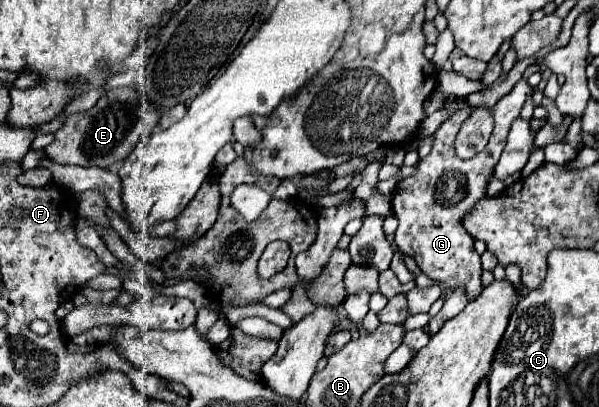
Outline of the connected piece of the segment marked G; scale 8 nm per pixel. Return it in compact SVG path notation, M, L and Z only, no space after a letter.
M523 79L515 85L515 89L509 95L505 95L491 109L493 121L495 121L491 139L487 147L469 161L463 161L455 155L455 135L459 133L461 123L465 121L465 117L469 117L473 109L463 107L457 113L453 113L437 129L433 151L415 167L415 173L411 177L405 177L393 189L391 209L393 209L393 215L399 219L399 227L395 231L395 243L399 245L399 251L409 255L427 277L445 283L449 289L461 287L465 291L467 301L473 301L481 295L483 269L481 269L479 255L473 249L473 237L465 231L461 219L465 213L471 211L471 207L481 197L485 197L487 181L493 175L493 169L501 157L509 127L513 119L519 117L523 103L531 95L533 95L533 89Z

